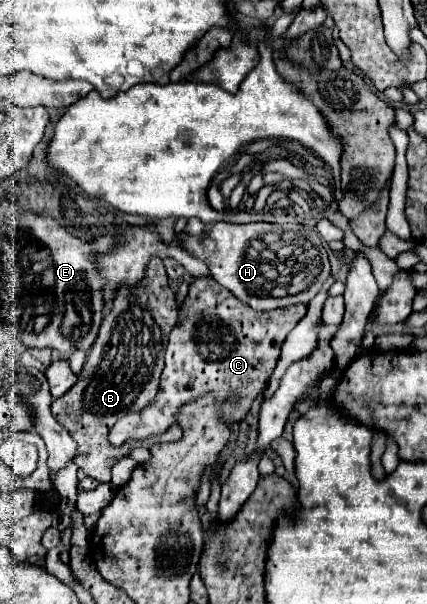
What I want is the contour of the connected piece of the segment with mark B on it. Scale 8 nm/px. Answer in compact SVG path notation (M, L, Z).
M152 257L146 267L146 275L128 289L122 285L116 291L110 311L102 319L98 339L94 341L82 373L76 385L52 403L52 415L78 443L74 463L100 483L110 481L112 465L128 455L132 441L114 447L108 433L116 421L128 413L138 413L150 405L150 397L158 393L160 373L164 365L164 353L168 347L168 335L178 321L178 305L174 293L168 289L166 269L162 259Z

